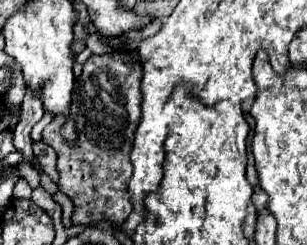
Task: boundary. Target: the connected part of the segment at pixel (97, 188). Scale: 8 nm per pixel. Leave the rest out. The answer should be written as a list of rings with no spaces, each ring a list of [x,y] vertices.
[[[125,51],[91,55],[83,65],[81,77],[75,81],[71,101],[71,117],[77,123],[79,147],[73,149],[59,135],[61,117],[53,119],[43,131],[43,141],[59,155],[59,189],[73,199],[73,225],[89,225],[101,219],[121,225],[133,209],[127,187],[133,173],[129,153],[141,119],[139,81],[141,63],[129,61]]]

